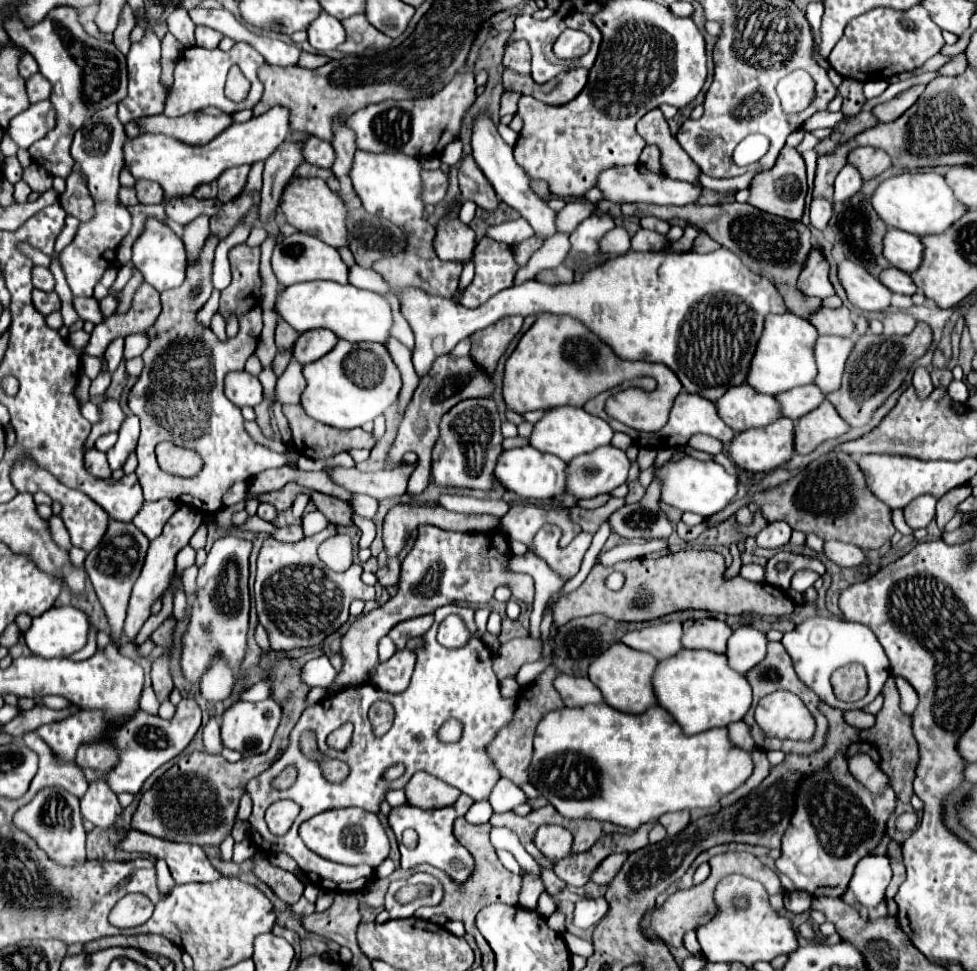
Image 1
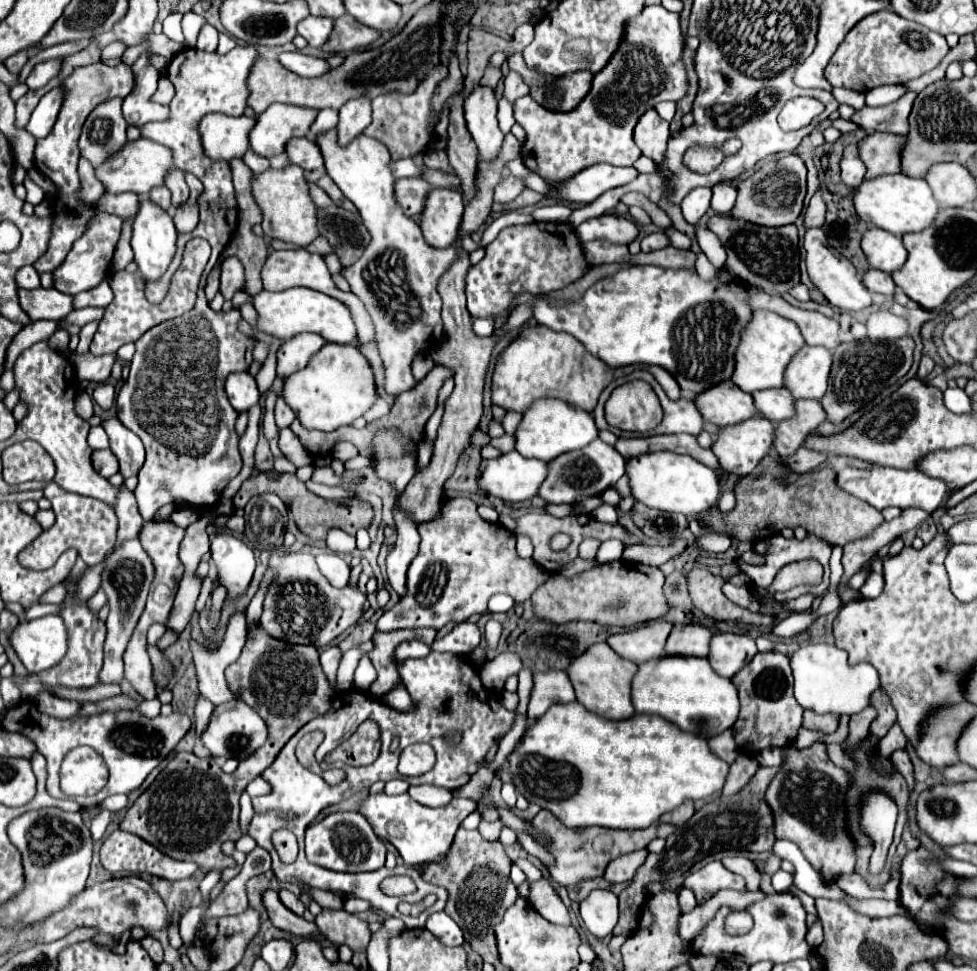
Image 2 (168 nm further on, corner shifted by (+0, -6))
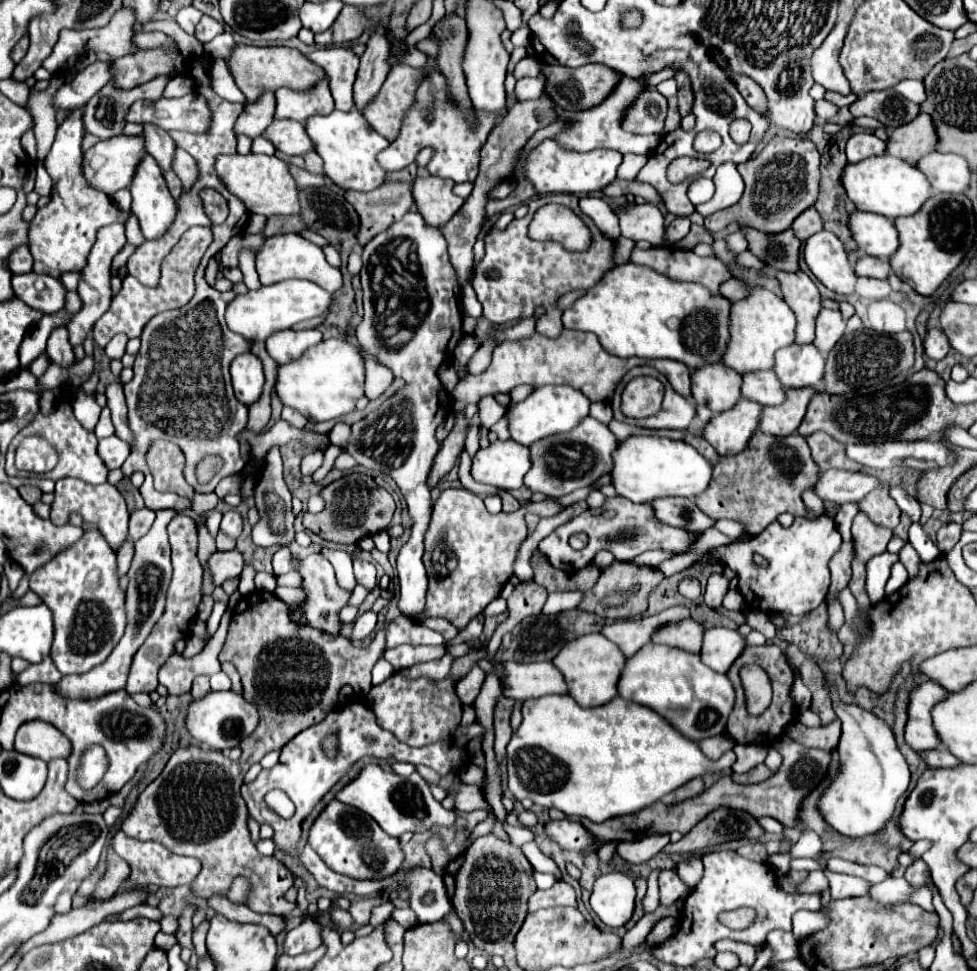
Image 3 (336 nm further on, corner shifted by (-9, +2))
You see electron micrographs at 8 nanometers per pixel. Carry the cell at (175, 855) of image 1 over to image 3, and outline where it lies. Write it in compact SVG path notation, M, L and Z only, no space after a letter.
M118 831L112 837L112 849L126 859L126 863L130 865L132 873L128 877L128 889L136 887L136 885L156 885L156 887L178 887L178 885L186 885L192 883L196 879L196 875L200 873L200 861L194 857L180 857L174 853L168 853L166 847L162 847L156 841L138 841L132 839L128 835L124 835L124 831Z

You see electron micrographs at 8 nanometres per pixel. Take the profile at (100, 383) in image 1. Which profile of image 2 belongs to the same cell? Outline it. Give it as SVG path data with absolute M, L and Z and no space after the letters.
M71 353L71 365L77 373L79 380L87 380L95 383L105 383L109 379L111 367L115 363L115 355L103 355L103 357L95 357L91 353L87 355L77 355Z

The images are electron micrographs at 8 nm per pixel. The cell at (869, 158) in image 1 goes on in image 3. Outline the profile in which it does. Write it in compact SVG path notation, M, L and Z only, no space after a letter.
M920 113L912 123L896 127L888 133L886 153L916 165L926 153L936 147L936 129L932 129L930 115Z

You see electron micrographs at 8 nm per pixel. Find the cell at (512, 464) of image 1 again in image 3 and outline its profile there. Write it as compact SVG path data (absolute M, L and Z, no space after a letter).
M494 441L488 449L480 449L472 459L472 477L478 483L488 483L502 489L524 487L524 475L530 471L530 449L508 441Z

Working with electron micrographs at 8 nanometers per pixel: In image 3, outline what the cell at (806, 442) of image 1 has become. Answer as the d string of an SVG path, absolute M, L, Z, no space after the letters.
M814 387L788 389L788 399L780 407L766 407L760 419L760 431L776 437L788 437L798 431L810 399L816 395Z

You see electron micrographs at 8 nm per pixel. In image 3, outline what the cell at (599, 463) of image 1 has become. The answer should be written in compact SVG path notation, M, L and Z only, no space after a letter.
M584 419L576 431L568 435L552 435L552 439L542 439L532 445L532 471L524 477L524 483L532 491L540 491L550 497L562 497L574 489L590 487L598 477L612 473L614 459L612 453L618 447L616 435L596 419Z

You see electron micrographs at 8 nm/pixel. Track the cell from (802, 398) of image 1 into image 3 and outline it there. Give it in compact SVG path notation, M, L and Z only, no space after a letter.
M754 371L742 377L742 397L760 405L780 405L786 401L786 389L772 371Z

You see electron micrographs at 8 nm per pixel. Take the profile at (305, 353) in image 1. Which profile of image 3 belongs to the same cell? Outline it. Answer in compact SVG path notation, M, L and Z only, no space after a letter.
M304 329L304 331L280 331L266 341L266 349L278 365L292 363L302 357L302 353L322 341L320 329Z

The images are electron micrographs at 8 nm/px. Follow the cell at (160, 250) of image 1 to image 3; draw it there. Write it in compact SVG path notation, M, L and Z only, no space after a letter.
M146 155L130 187L132 211L140 221L144 239L160 239L176 219L176 201L170 195L158 163Z

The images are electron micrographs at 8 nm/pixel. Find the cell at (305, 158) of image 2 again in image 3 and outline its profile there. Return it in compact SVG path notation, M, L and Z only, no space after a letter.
M280 119L280 123L272 121L266 129L266 137L286 155L306 155L314 151L314 141L308 137L304 125L290 119Z

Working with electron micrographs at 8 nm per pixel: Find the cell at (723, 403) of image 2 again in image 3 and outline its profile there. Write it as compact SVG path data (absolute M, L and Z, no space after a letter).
M720 363L720 367L702 367L702 371L692 373L692 397L698 405L706 405L712 413L722 413L732 409L742 397L742 377L732 369Z

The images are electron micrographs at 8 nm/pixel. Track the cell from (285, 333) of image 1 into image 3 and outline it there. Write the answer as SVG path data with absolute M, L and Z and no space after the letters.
M272 447L266 453L264 459L264 467L260 471L260 479L256 481L254 487L254 501L256 501L256 509L260 513L258 523L252 527L252 541L258 547L270 547L270 545L290 545L290 541L294 541L294 527L288 521L288 511L292 509L292 497L290 497L290 489L284 483L282 477L282 457L280 457L280 449Z

